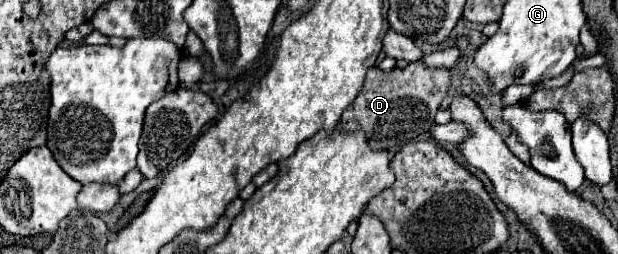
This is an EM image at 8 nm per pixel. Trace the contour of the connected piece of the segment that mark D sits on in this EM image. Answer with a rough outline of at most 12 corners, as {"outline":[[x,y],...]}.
{"outline":[[373,71],[343,111],[371,149],[431,139],[451,71]]}

